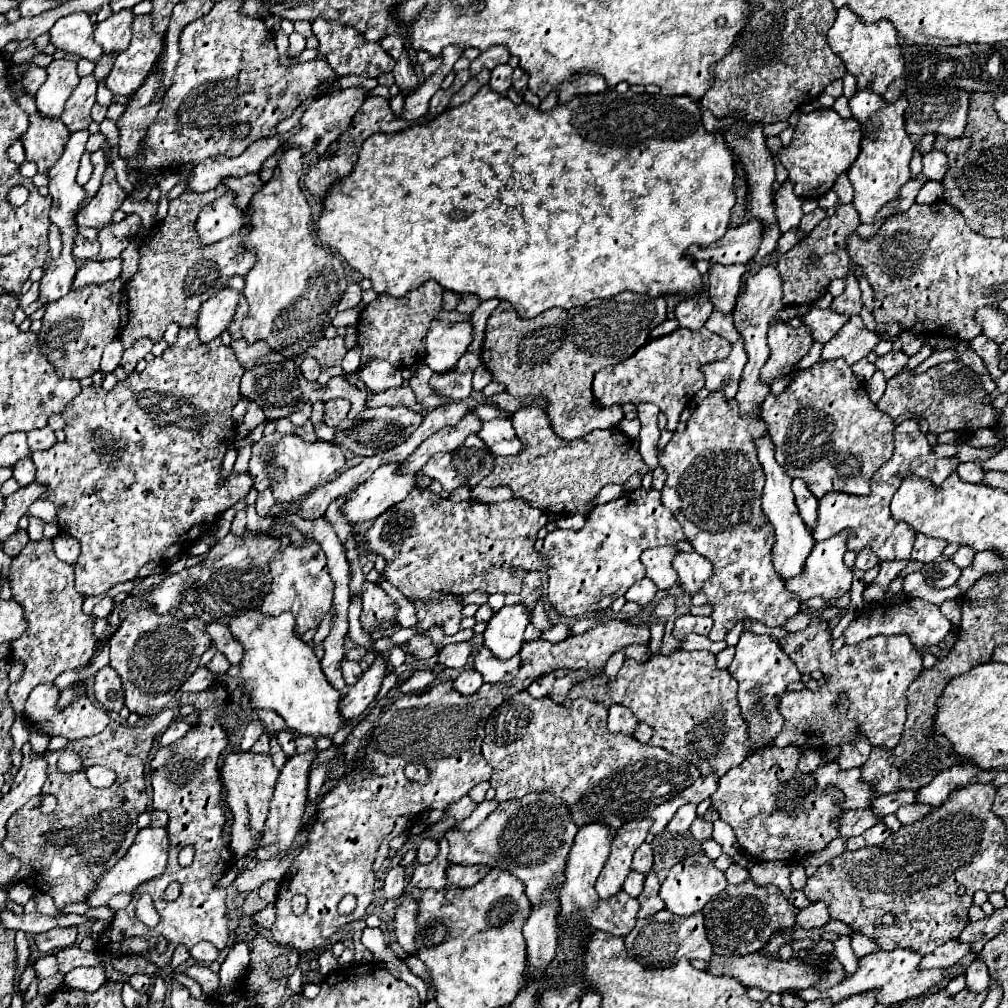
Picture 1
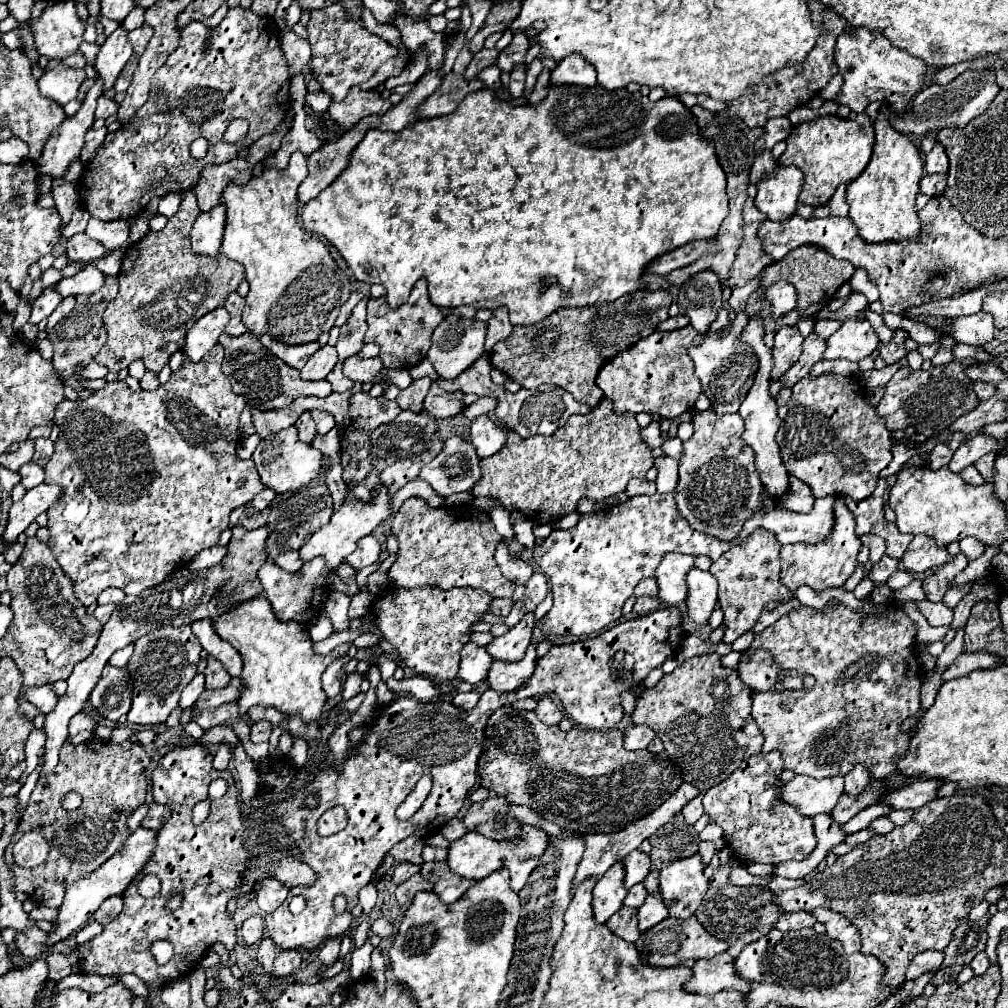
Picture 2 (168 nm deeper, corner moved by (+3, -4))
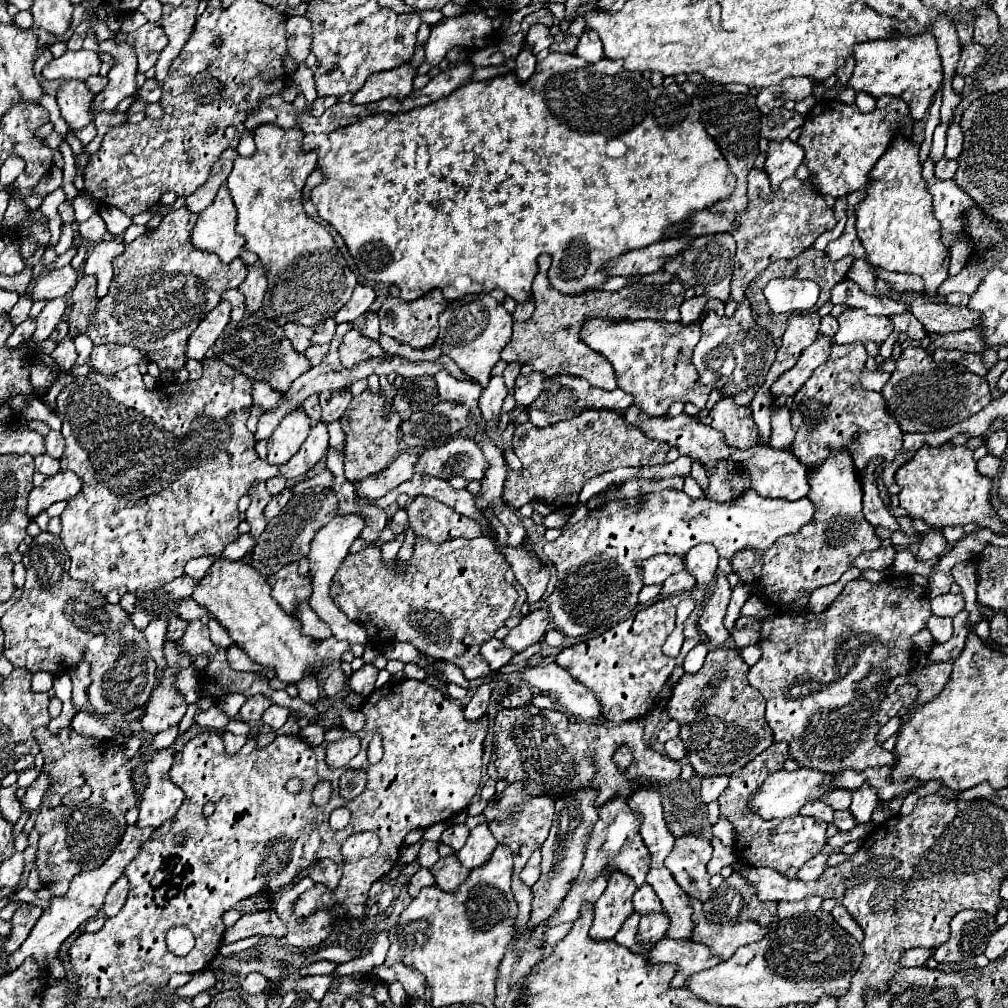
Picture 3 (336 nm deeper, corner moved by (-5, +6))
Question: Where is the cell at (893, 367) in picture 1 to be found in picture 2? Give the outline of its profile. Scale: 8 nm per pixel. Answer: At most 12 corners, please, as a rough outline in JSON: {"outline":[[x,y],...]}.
{"outline":[[897,329],[889,345],[881,343],[879,355],[885,365],[907,355],[903,341],[907,331]]}

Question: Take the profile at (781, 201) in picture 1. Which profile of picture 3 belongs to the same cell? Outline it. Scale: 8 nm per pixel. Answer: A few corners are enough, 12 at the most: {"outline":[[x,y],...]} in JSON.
{"outline":[[789,139],[771,141],[765,171],[771,187],[795,175],[803,149]]}

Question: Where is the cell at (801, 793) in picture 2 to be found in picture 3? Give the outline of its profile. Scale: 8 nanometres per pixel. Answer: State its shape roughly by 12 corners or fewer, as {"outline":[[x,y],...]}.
{"outline":[[775,771],[749,797],[749,811],[785,819],[833,791],[831,775]]}

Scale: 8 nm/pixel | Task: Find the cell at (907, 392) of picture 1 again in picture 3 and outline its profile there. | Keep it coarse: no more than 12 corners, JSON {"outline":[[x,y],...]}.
{"outline":[[909,345],[881,395],[903,433],[991,401],[985,377]]}

